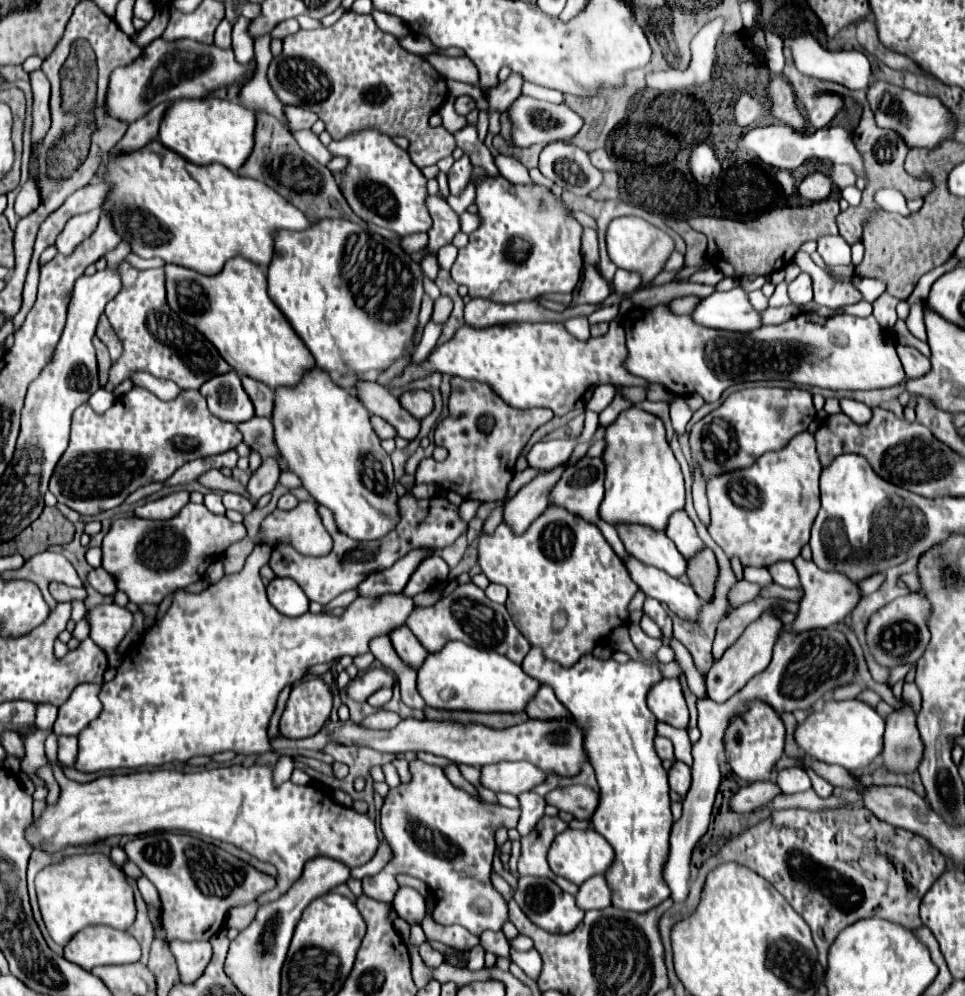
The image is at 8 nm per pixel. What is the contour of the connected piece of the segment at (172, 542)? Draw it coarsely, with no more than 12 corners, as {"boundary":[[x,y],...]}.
{"boundary":[[189,502],[113,520],[103,568],[131,602],[201,580],[243,524]]}

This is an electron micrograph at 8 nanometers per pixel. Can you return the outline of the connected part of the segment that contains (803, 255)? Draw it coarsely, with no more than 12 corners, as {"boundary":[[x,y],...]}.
{"boundary":[[807,252],[795,264],[813,278],[815,302],[827,308],[855,304],[861,294],[821,270]]}

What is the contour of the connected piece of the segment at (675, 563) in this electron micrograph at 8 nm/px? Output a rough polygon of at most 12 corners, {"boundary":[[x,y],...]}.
{"boundary":[[617,524],[625,550],[673,578],[687,560],[665,532]]}

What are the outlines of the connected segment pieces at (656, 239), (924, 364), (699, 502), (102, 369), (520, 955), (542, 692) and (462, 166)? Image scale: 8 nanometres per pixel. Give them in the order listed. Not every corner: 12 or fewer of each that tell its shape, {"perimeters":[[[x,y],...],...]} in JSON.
{"perimeters":[[[637,216],[609,224],[617,268],[647,286],[675,250],[669,234]],[[897,344],[899,360],[909,378],[925,376],[929,358],[913,346]],[[693,470],[693,502],[699,520],[709,526],[709,504],[705,480]],[[95,336],[93,346],[99,362],[99,384],[107,384],[111,358],[107,346]],[[535,948],[511,952],[529,978],[537,980],[541,972],[541,956]],[[541,684],[525,706],[529,718],[569,718],[551,686]],[[469,156],[459,158],[449,176],[451,194],[461,194],[471,178]]]}

